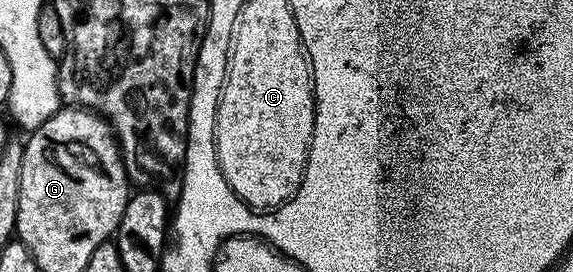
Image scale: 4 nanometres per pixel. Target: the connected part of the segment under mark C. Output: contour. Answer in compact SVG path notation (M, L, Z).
M304 55L299 60L231 60L227 64L227 80L223 84L223 92L219 95L219 109L215 123L215 153L221 170L221 178L231 182L247 200L253 204L275 204L281 198L288 200L299 189L301 178L307 165L307 148L311 144L311 135L315 125L315 86L311 82L311 66Z

